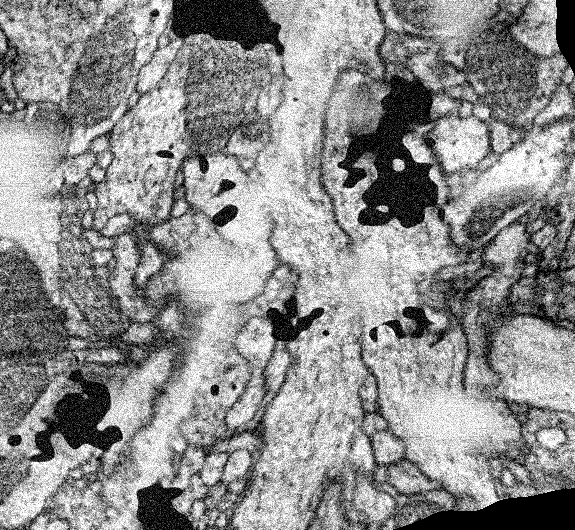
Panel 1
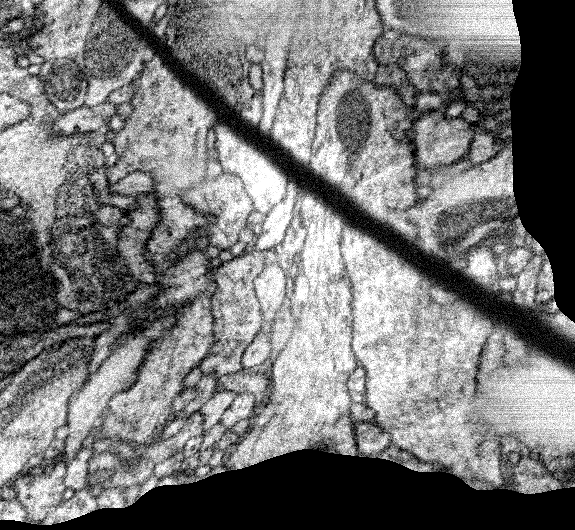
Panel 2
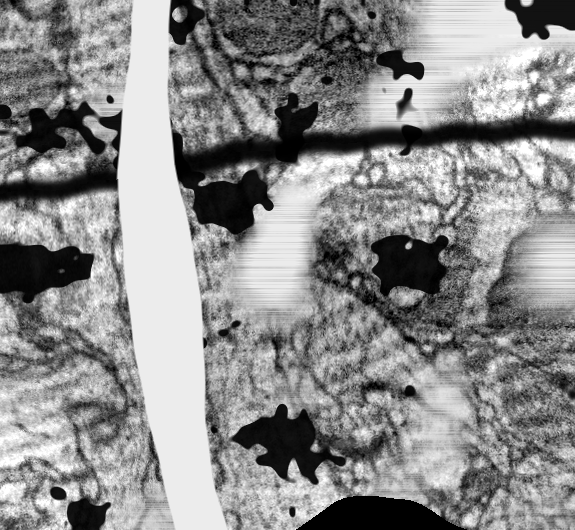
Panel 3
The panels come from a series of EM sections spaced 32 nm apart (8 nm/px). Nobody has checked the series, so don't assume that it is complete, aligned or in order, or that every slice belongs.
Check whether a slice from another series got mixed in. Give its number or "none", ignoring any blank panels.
none

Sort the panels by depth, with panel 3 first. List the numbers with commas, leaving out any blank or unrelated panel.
3, 1, 2

